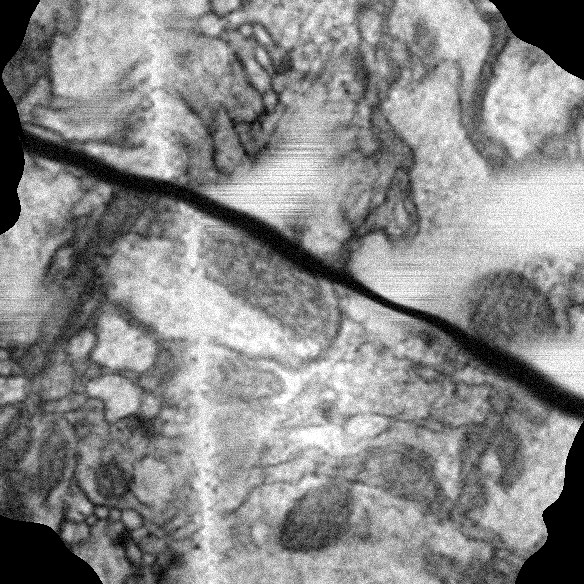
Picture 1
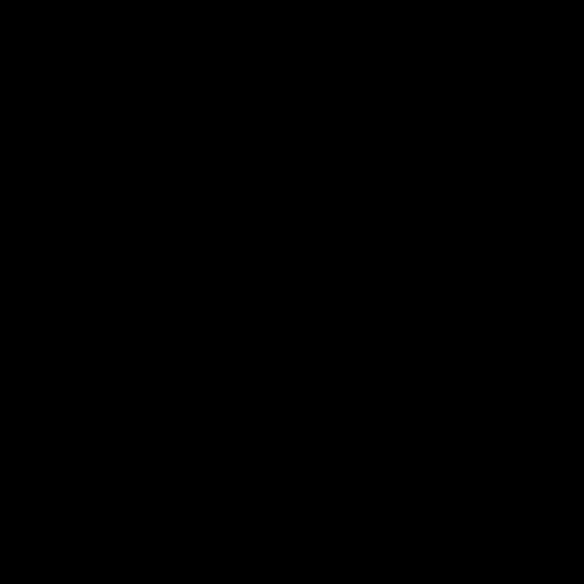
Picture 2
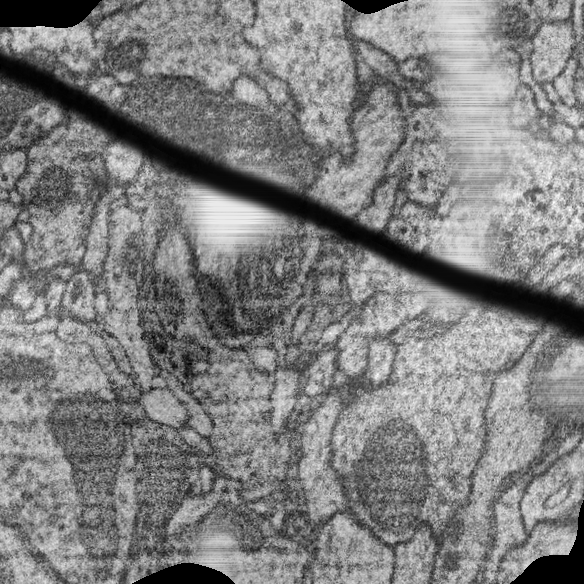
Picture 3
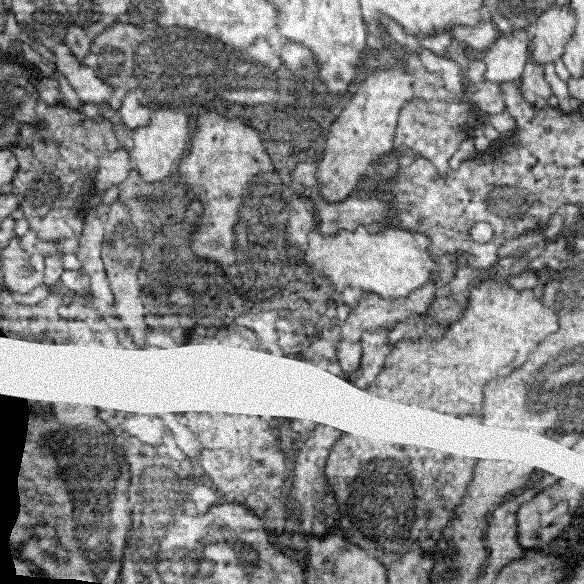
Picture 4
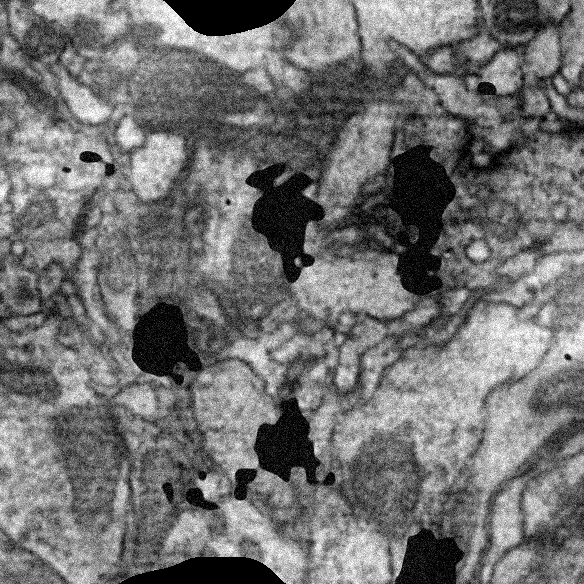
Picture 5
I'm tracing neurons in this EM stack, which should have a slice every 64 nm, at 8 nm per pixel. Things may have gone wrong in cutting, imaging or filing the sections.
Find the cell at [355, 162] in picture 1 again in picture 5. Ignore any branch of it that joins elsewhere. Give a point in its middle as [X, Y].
[332, 285]

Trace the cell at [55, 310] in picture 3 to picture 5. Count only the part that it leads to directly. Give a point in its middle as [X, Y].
[49, 284]

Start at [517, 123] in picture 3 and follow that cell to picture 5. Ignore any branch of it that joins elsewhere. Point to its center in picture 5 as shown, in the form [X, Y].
[535, 102]

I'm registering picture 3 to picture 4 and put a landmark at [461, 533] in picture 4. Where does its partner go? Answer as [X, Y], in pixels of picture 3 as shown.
[468, 507]

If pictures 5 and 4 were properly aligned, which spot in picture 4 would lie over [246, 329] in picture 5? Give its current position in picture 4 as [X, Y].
[251, 299]

